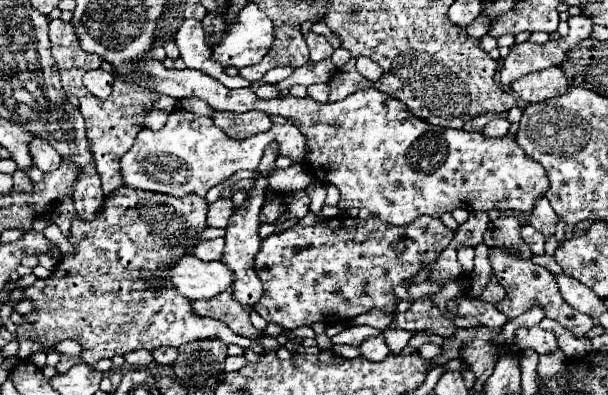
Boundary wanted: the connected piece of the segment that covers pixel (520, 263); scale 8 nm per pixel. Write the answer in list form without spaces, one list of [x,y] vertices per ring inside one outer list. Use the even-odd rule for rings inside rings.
[[[490,248],[488,258],[490,258],[492,274],[500,280],[500,286],[504,288],[504,292],[508,292],[508,302],[506,304],[496,304],[496,308],[500,312],[506,312],[508,318],[516,318],[516,316],[524,314],[526,310],[530,310],[532,306],[542,306],[548,318],[560,322],[564,328],[568,328],[578,338],[584,338],[584,334],[592,328],[592,318],[590,316],[584,316],[584,314],[576,312],[574,308],[570,308],[562,300],[562,296],[558,292],[558,284],[556,284],[554,276],[546,268],[534,264],[532,260],[514,258],[512,254],[504,252],[502,248]]]

